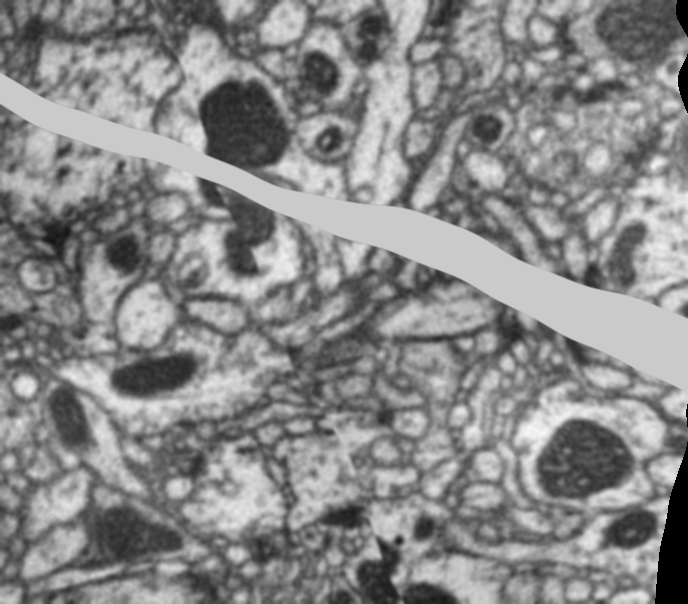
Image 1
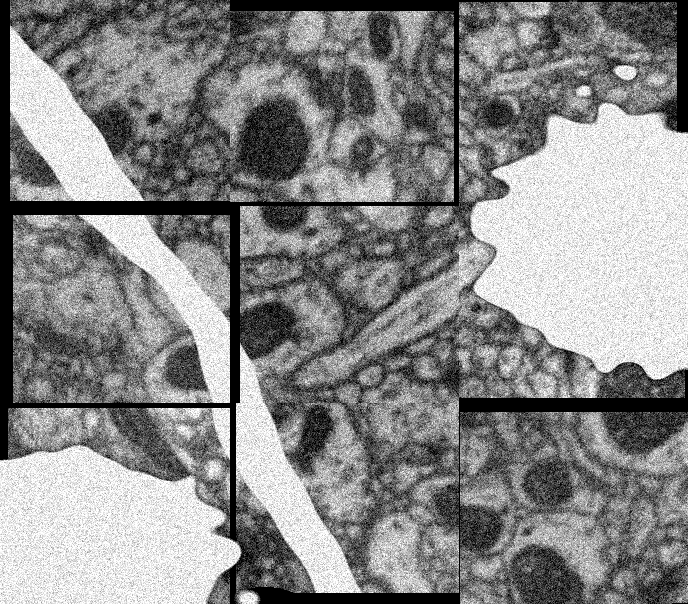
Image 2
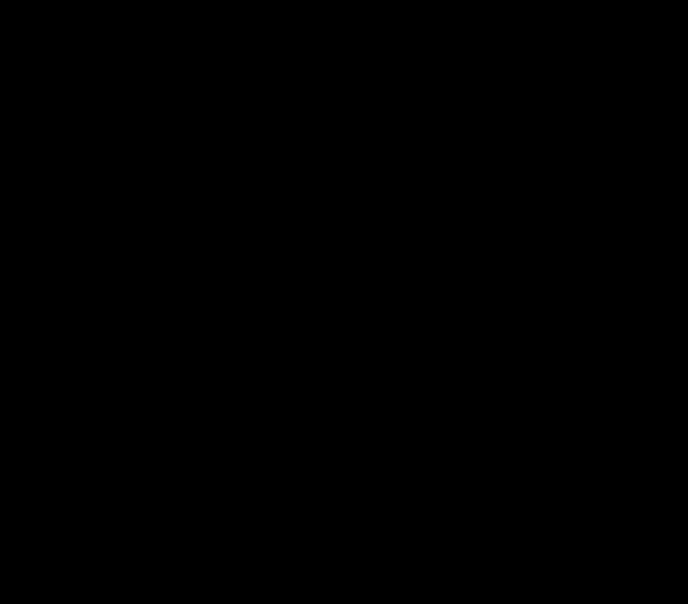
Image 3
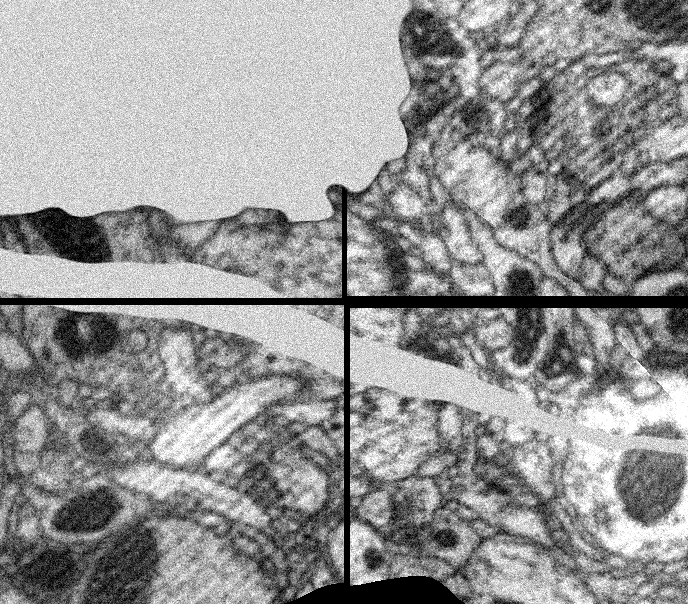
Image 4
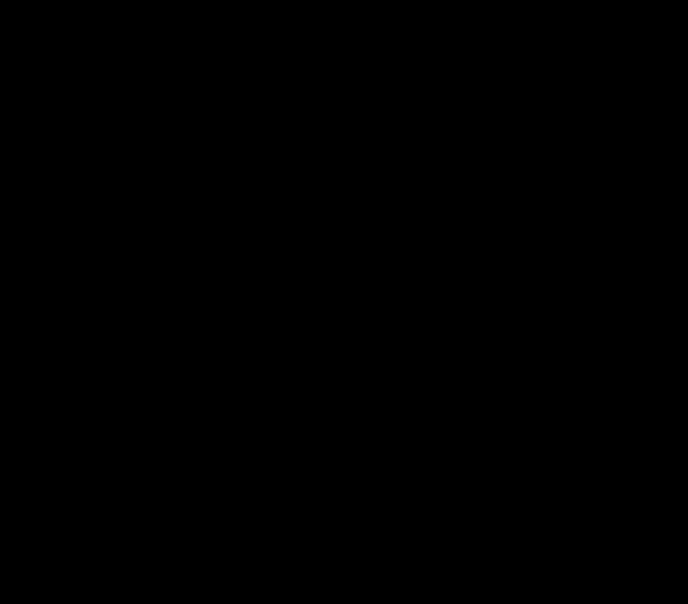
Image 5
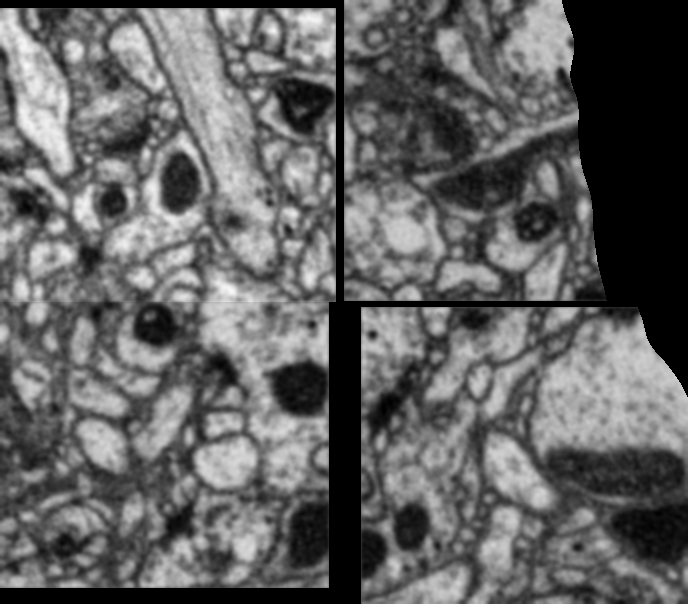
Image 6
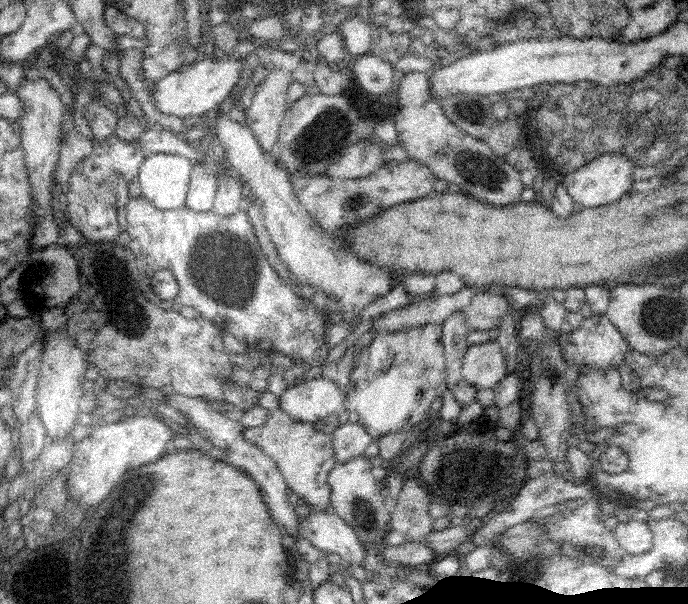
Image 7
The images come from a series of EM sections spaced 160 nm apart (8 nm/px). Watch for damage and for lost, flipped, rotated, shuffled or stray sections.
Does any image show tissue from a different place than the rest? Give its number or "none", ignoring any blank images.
none

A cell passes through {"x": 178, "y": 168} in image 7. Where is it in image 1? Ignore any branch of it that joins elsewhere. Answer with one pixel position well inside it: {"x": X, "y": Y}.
{"x": 142, "y": 323}

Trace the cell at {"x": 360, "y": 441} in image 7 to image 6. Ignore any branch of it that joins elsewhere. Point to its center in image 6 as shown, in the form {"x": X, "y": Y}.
{"x": 453, "y": 272}

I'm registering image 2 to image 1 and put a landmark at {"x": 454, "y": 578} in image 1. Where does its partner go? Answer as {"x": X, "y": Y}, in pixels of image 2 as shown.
{"x": 562, "y": 533}

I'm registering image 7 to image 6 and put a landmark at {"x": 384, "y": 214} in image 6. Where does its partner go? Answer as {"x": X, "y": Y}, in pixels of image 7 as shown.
{"x": 411, "y": 389}

